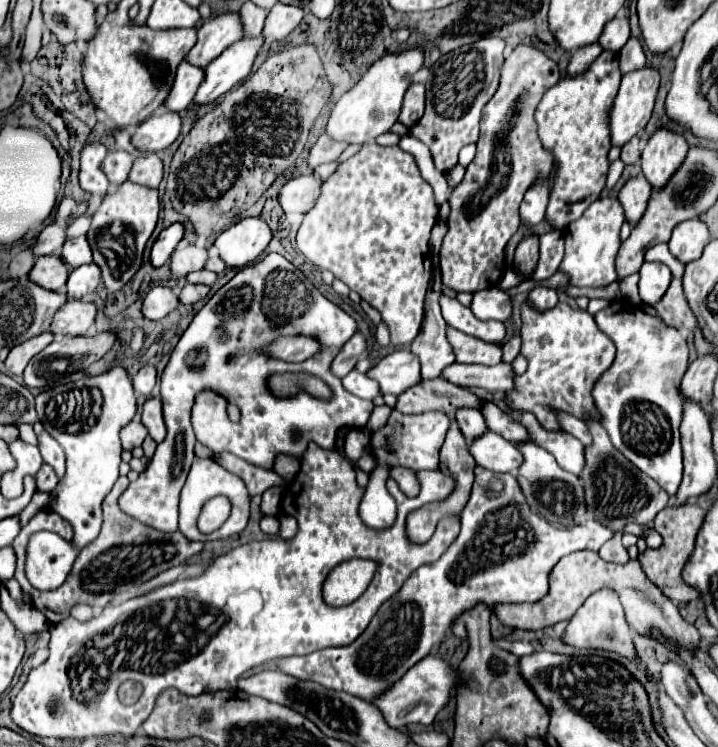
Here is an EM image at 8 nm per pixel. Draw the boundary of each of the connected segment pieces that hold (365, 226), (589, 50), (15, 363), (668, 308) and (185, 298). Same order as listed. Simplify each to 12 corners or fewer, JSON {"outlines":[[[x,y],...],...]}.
{"outlines":[[[365,143],[297,247],[419,335],[439,207],[415,157]],[[598,42],[575,51],[569,75],[579,75],[600,55]],[[41,333],[17,347],[5,359],[13,375],[21,375],[27,363],[53,341]],[[681,279],[655,305],[667,325],[685,335],[697,327],[683,295]],[[189,285],[181,289],[179,301],[183,305],[201,301],[207,285]]]}

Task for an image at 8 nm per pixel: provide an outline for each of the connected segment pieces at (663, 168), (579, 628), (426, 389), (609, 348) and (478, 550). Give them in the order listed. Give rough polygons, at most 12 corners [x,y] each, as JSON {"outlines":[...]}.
{"outlines":[[[659,127],[641,153],[643,175],[663,187],[687,155],[683,133]],[[595,591],[563,641],[611,649],[641,667],[619,595]],[[443,377],[407,389],[401,413],[481,409],[481,399]],[[521,307],[529,369],[505,393],[561,431],[557,411],[599,421],[593,383],[613,341],[593,315]],[[477,465],[461,533],[357,641],[281,671],[373,701],[479,603],[535,603],[597,521]]]}

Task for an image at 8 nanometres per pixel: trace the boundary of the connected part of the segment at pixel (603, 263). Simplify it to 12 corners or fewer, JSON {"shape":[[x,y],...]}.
{"shape":[[597,199],[565,229],[559,271],[575,287],[617,280],[625,221],[617,199]]}

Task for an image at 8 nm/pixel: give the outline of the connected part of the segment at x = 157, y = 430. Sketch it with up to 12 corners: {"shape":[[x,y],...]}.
{"shape":[[147,399],[143,405],[143,425],[161,443],[165,421],[161,399]]}

